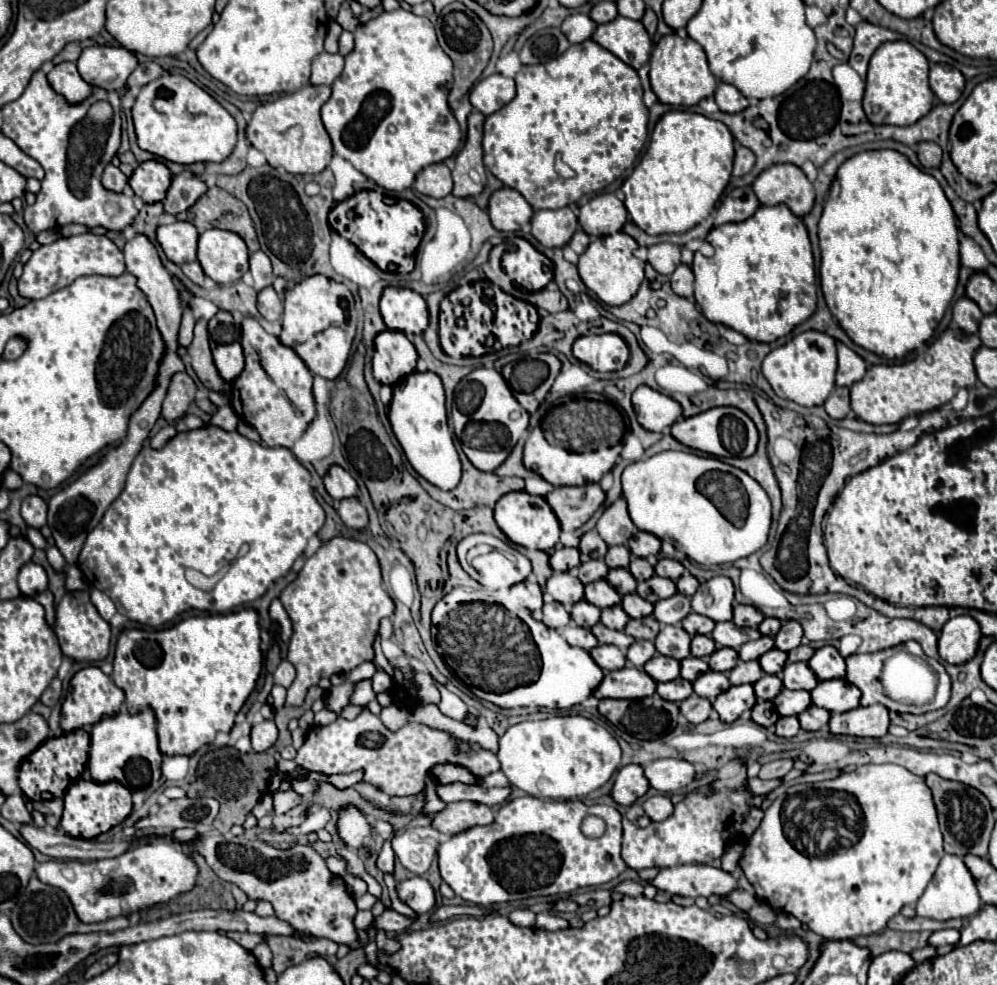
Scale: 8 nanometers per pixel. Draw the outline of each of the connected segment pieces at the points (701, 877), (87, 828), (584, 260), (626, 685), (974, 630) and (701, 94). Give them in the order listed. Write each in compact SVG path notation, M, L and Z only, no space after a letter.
M677 865L661 869L651 885L679 897L709 897L729 893L737 887L737 879L711 865Z
M79 779L69 787L69 791L63 797L63 817L61 817L61 831L71 837L83 837L83 839L95 839L101 833L109 831L111 827L123 823L133 809L131 803L131 791L127 787L121 787L119 783L93 783Z
M623 231L593 239L593 243L589 243L589 247L579 257L579 263L577 263L581 281L587 285L587 289L591 289L607 305L627 303L637 293L637 289L645 277L643 275L645 261L635 257L637 247L639 247L637 241Z
M627 665L619 671L605 673L601 687L593 693L597 699L611 697L611 699L643 699L655 695L657 683L643 671L633 665Z
M957 615L949 619L939 633L937 641L939 655L947 663L961 665L975 655L979 639L981 639L979 623L969 615Z
M675 33L661 37L651 53L649 65L651 65L651 71L649 71L651 87L661 103L675 105L675 107L679 107L679 105L691 107L691 105L697 105L701 99L711 97L717 89L717 79L709 71L707 55L705 55L703 47L689 37L681 39Z

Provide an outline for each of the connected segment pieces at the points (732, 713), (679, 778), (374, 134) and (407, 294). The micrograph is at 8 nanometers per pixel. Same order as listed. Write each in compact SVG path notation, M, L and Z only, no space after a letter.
M733 685L715 699L713 707L719 713L723 723L733 723L743 711L751 709L755 705L755 701L757 701L757 697L753 691L753 685L741 685L741 687Z
M657 759L643 767L649 785L661 793L681 791L693 781L693 765L683 759Z
M399 7L359 25L355 29L355 49L345 55L345 69L337 77L337 83L333 83L333 93L321 109L335 153L387 191L409 189L417 171L429 163L449 159L461 143L459 123L447 105L451 81L453 61L439 47L433 23L427 17L417 17Z
M387 287L381 297L381 315L387 329L405 335L421 335L429 325L427 303L411 289Z

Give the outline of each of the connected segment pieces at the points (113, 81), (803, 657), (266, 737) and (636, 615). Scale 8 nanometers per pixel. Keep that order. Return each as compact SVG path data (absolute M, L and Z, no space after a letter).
M119 45L87 47L77 59L77 69L81 77L89 85L103 87L107 91L121 89L137 65L137 57L129 49Z
M801 645L797 649L791 649L787 655L789 655L791 663L795 663L795 661L807 661L811 657L811 647L809 645Z
M263 721L253 727L253 731L251 731L253 751L257 751L257 753L267 751L273 747L275 741L277 741L277 727L273 721Z
M637 593L623 595L621 607L625 609L625 613L627 613L631 619L641 619L641 617L647 617L647 615L653 613L653 603L641 599Z

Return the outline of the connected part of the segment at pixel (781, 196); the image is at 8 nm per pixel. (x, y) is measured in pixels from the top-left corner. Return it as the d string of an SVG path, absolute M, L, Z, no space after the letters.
M777 163L767 167L753 181L753 191L761 205L787 205L797 217L811 211L815 193L805 173L791 163Z

